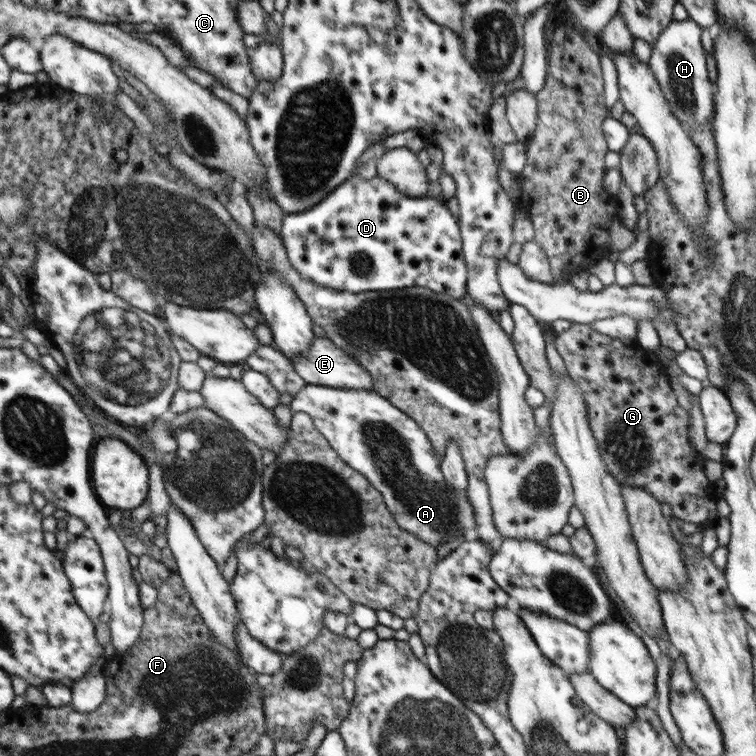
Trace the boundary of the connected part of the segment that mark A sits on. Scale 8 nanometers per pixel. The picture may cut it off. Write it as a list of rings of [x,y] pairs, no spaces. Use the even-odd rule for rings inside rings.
[[[307,384],[289,404],[291,411],[305,412],[311,416],[315,427],[331,444],[354,471],[364,475],[376,490],[380,491],[388,510],[394,515],[400,528],[419,536],[425,543],[437,548],[441,542],[460,543],[464,540],[472,541],[477,538],[474,511],[467,499],[467,495],[453,492],[445,483],[440,470],[441,461],[437,459],[437,452],[428,440],[424,431],[416,421],[402,412],[396,405],[380,396],[376,391],[366,389],[338,389],[324,385]]]

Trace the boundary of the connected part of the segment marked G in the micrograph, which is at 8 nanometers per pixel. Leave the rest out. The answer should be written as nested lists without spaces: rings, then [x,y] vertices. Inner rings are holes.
[[[577,323],[556,334],[554,343],[565,362],[569,378],[584,397],[589,425],[598,441],[600,456],[616,482],[637,486],[649,492],[659,503],[669,504],[672,516],[680,521],[704,522],[717,516],[716,500],[712,498],[719,491],[704,473],[706,458],[693,447],[689,437],[689,414],[677,401],[664,364],[655,351],[644,349],[637,342],[626,345],[596,332],[588,324]]]

